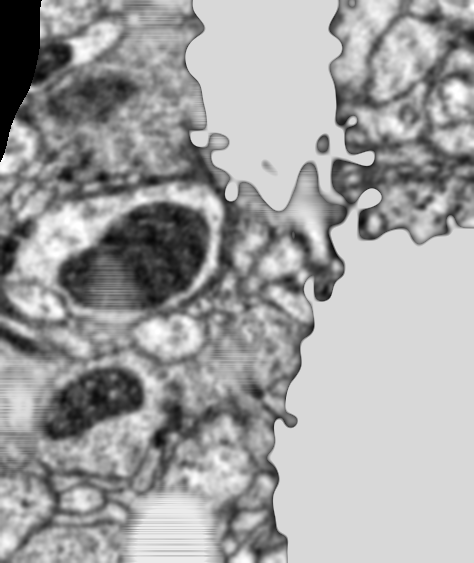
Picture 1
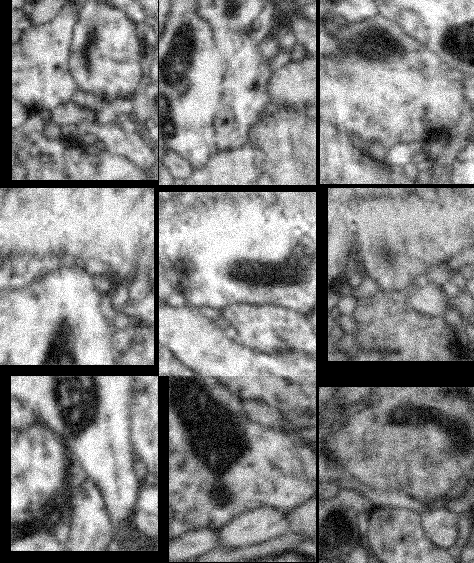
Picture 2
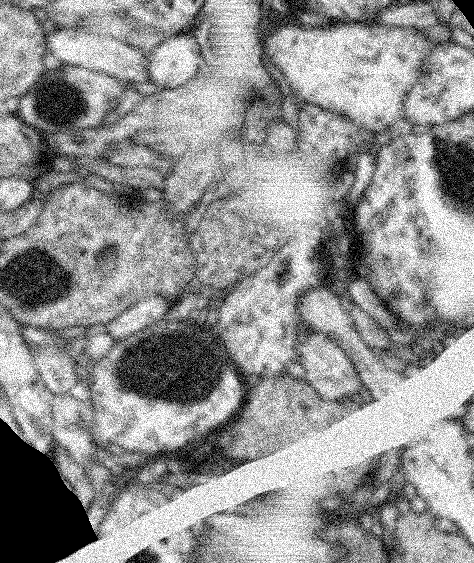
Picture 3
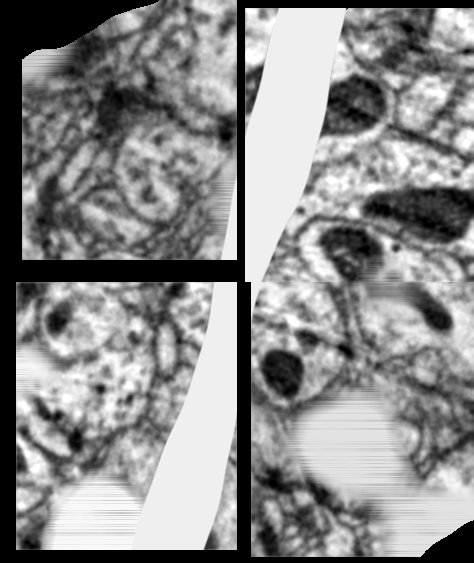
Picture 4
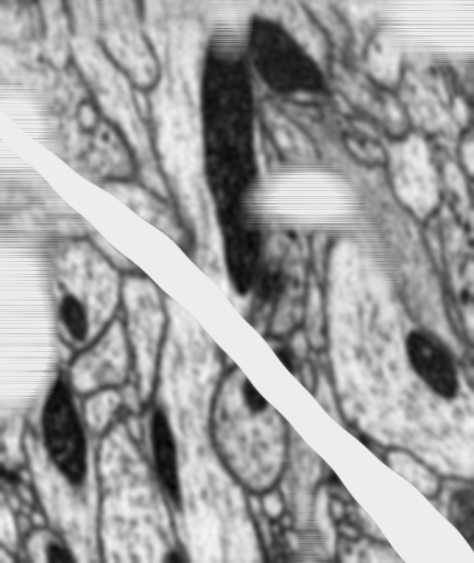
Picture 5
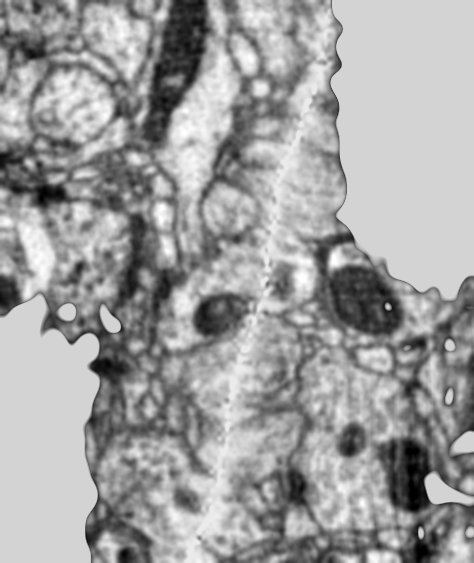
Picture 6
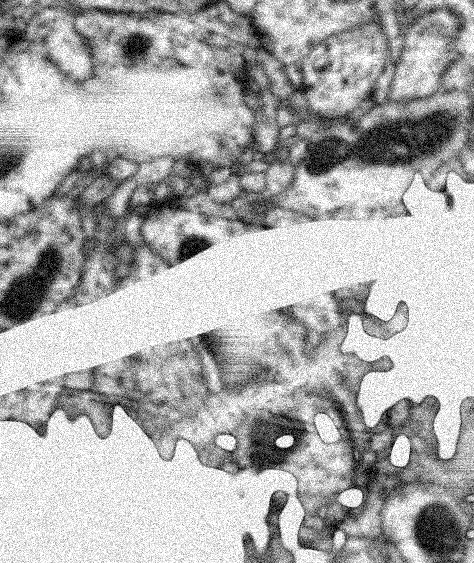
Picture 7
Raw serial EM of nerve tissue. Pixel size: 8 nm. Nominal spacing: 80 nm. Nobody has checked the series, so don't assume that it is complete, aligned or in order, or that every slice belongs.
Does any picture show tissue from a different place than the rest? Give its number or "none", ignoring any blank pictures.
5

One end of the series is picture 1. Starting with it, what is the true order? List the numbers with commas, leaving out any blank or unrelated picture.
1, 3, 6, 7, 2, 4

